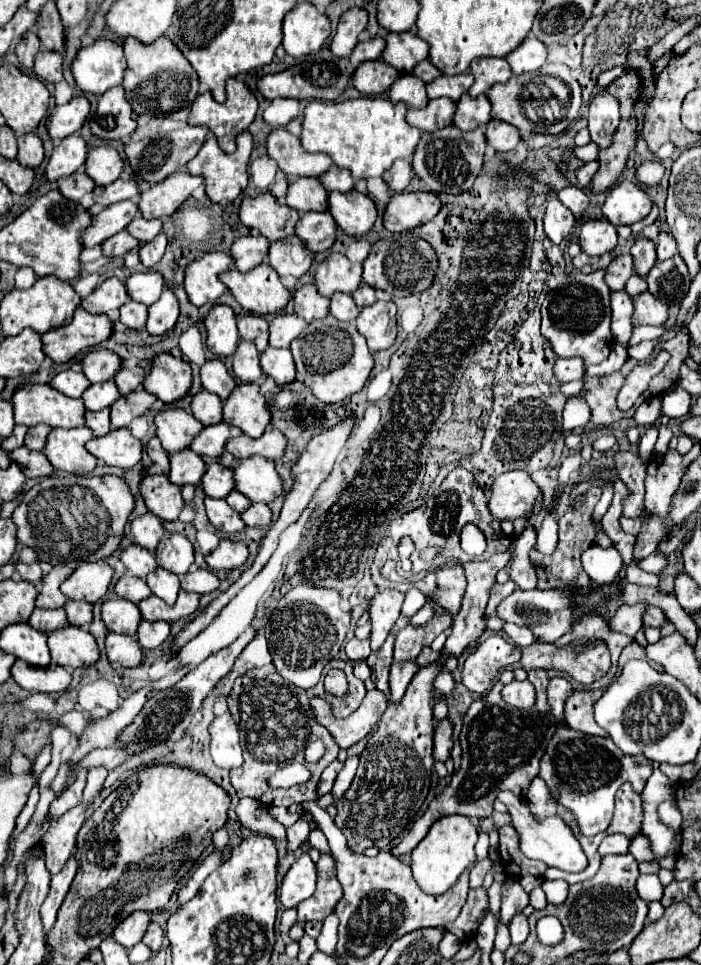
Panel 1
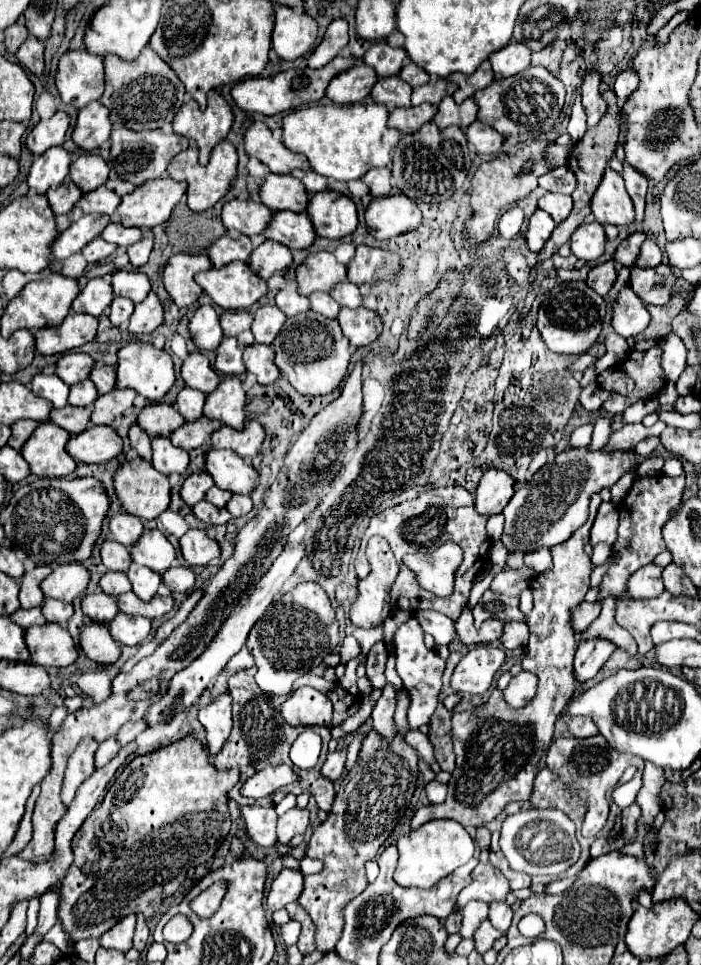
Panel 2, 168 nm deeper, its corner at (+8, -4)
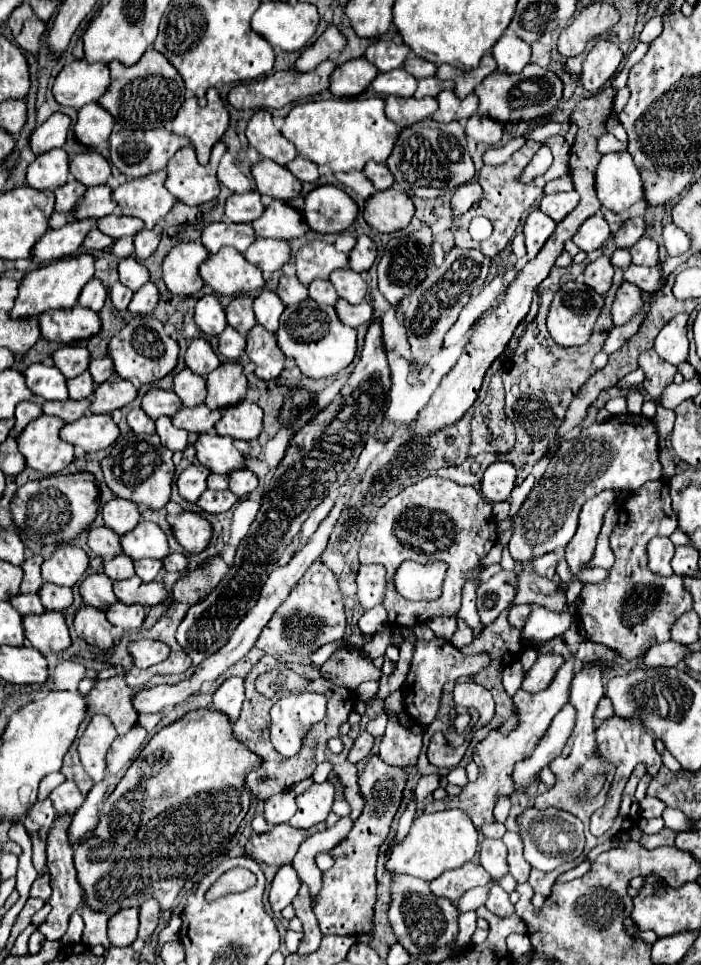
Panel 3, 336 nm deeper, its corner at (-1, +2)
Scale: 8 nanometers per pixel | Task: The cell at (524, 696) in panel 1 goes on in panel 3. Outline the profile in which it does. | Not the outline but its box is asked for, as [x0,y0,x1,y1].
[523,653,565,693]

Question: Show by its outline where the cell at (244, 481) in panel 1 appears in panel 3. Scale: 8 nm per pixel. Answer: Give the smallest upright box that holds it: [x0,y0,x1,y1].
[193,433,243,473]

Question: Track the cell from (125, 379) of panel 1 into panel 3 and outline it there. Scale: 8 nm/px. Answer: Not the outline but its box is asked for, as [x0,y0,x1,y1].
[89,357,115,383]

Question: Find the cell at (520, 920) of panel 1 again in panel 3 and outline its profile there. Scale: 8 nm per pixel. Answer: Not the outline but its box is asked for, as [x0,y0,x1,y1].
[485,885,515,915]

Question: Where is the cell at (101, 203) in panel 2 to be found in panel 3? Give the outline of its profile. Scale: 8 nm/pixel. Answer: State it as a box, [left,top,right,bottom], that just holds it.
[75,185,115,219]

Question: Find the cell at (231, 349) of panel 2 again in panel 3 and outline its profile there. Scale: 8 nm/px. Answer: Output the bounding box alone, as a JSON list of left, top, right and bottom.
[219,325,245,361]

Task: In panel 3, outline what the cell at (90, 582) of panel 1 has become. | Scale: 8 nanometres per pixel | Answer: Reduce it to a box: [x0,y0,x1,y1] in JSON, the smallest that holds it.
[41,543,89,587]

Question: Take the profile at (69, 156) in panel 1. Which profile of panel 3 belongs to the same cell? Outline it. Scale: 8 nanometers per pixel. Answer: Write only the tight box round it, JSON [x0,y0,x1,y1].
[27,149,69,191]

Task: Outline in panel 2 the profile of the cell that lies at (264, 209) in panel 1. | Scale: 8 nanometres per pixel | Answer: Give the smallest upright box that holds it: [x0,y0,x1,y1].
[222,199,274,235]

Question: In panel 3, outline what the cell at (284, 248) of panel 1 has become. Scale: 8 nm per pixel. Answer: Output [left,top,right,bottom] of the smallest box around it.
[243,239,291,273]

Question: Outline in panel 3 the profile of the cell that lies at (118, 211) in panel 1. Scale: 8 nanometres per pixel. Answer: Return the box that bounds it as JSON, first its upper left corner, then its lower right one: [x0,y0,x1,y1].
[31,219,95,263]

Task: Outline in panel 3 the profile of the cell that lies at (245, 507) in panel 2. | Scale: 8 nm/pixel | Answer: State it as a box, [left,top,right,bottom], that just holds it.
[229,469,257,497]

